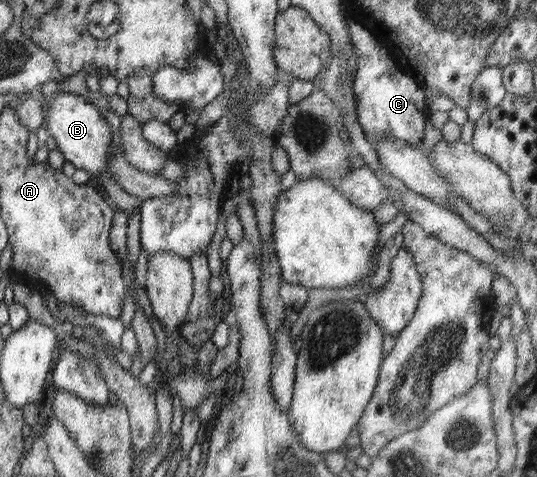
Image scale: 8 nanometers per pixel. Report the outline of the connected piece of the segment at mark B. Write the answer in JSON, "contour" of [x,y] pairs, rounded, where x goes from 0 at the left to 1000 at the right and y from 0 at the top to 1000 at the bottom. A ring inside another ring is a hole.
{"contour":[[[108,189],[95,203],[89,226],[80,226],[82,260],[88,273],[104,294],[121,338],[134,342],[142,356],[155,354],[164,367],[169,367],[171,379],[182,384],[181,367],[184,367],[184,358],[199,354],[199,338],[207,329],[210,308],[209,270],[205,270],[201,254],[171,216],[156,212],[156,201],[145,203],[136,195]]]}

